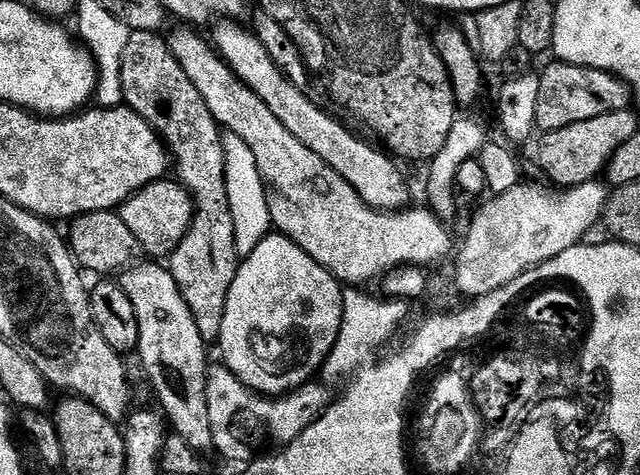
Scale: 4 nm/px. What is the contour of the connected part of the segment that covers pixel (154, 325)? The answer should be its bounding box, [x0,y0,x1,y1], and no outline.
[120,261,213,452]

